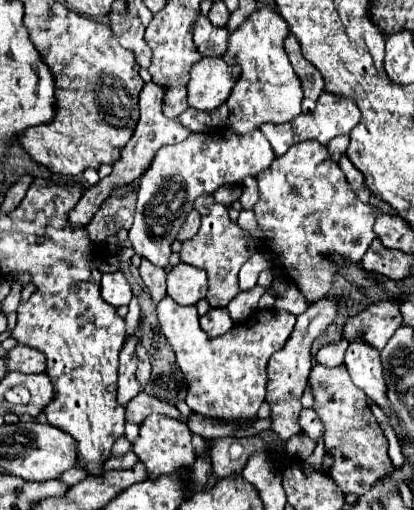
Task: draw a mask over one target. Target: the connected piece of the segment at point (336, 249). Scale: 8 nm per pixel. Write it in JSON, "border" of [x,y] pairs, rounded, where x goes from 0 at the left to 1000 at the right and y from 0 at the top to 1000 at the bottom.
{"border":[[[763,276],[700,288],[691,304],[667,308],[618,351],[628,390],[609,414],[638,461],[638,484],[657,496],[657,516],[715,555],[744,594],[778,586],[802,567],[816,535],[816,520],[797,500],[826,500],[836,512],[870,516],[903,473],[894,402],[855,382],[816,320]]]}

